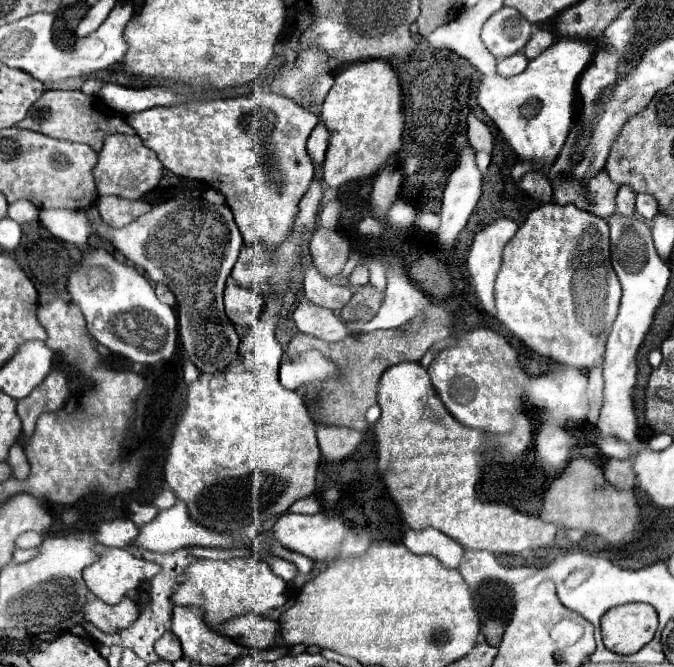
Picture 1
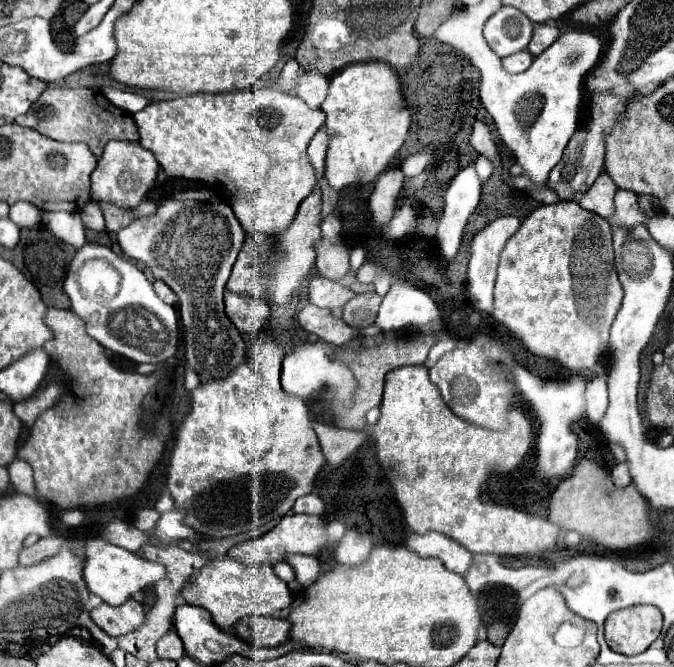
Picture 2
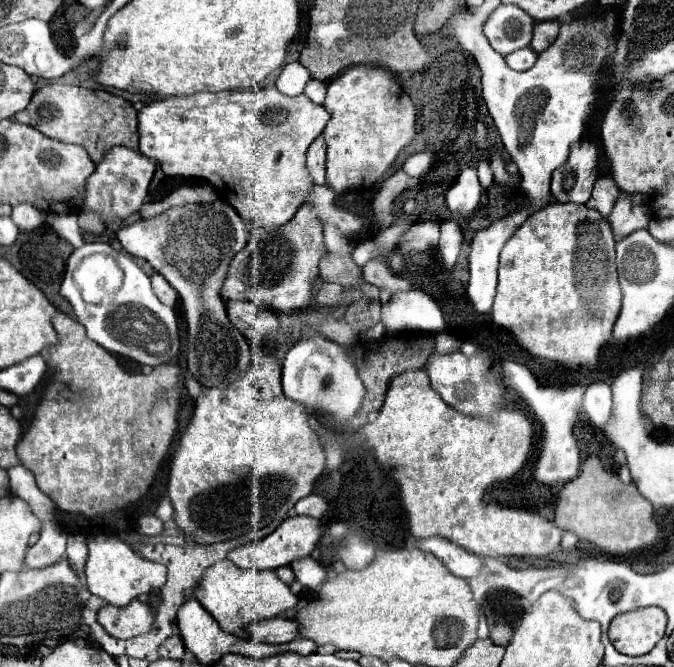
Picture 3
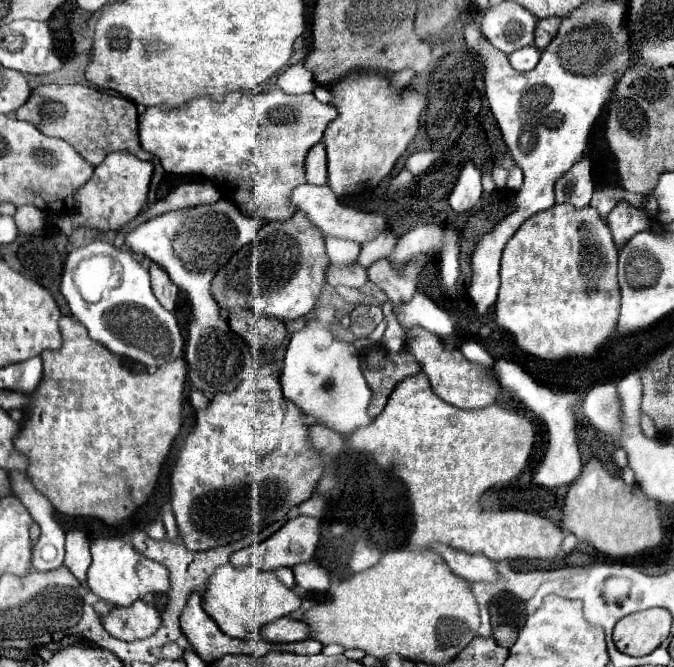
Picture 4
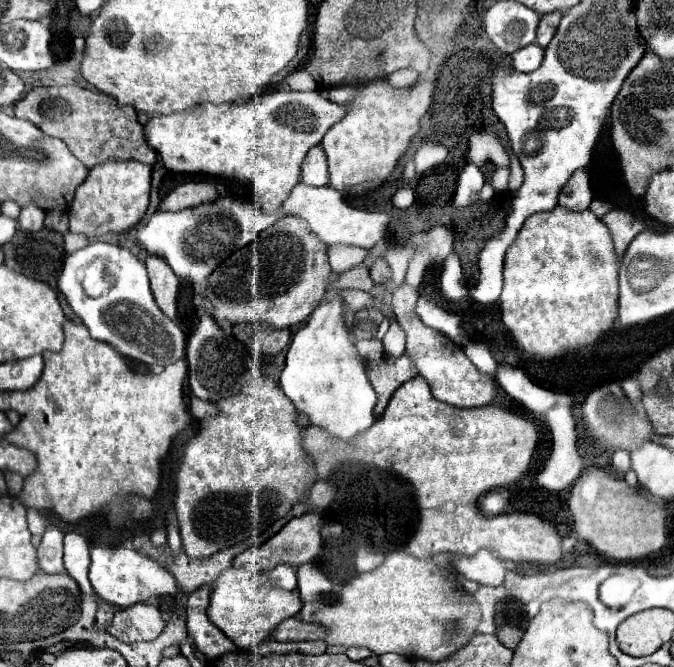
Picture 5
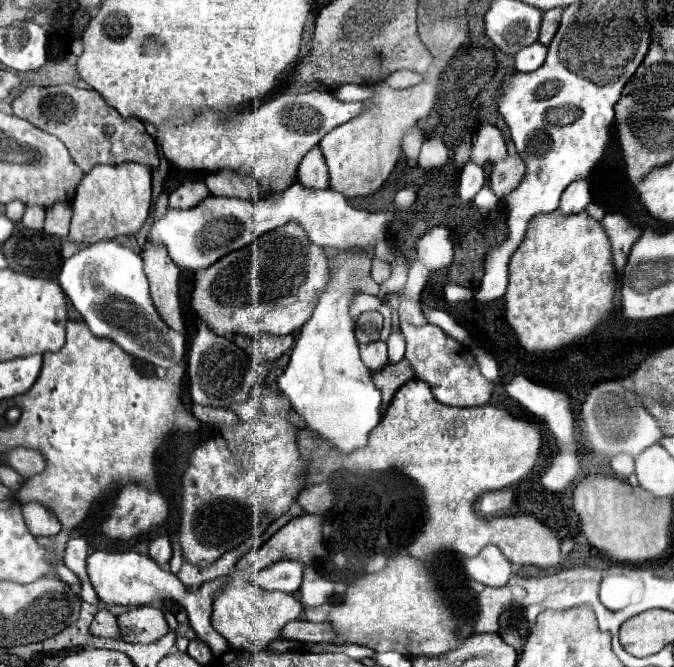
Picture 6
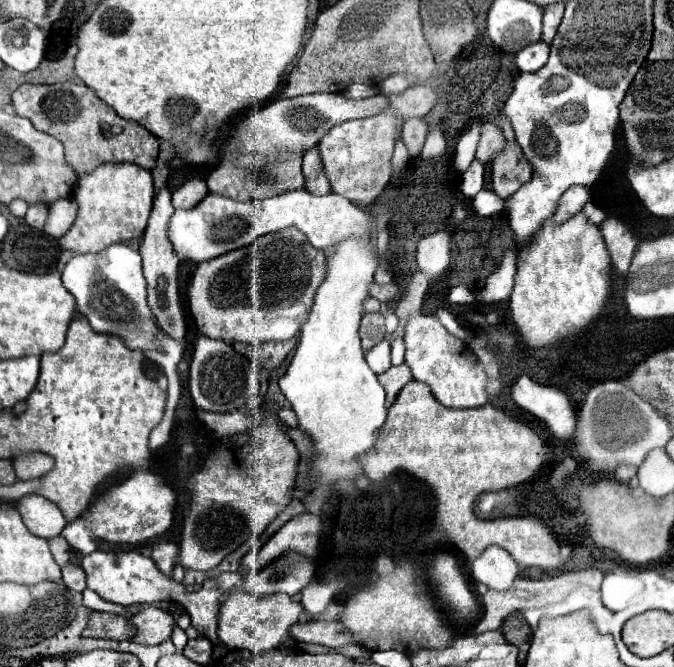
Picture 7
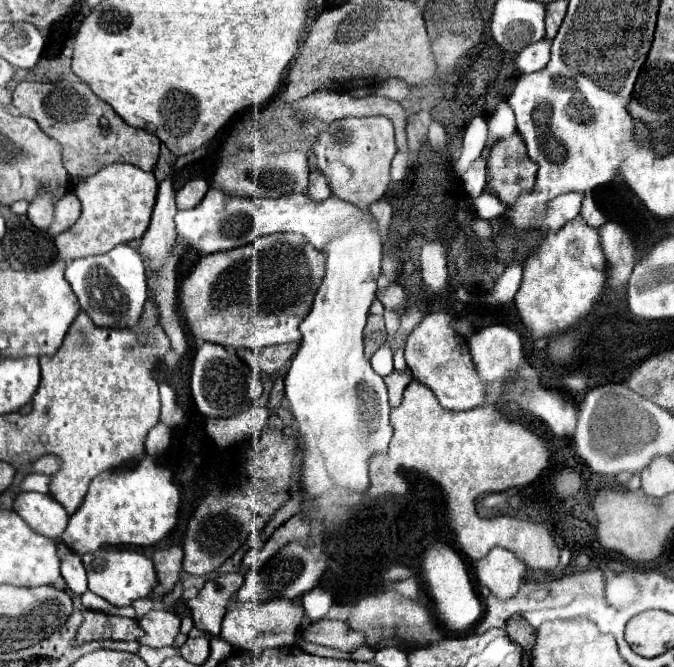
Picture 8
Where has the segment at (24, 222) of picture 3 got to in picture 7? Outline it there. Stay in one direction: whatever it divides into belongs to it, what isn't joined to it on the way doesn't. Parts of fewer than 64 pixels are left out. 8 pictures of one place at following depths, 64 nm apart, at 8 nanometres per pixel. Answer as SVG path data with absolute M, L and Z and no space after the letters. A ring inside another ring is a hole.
M34 204L34 206L28 208L24 220L26 220L26 224L28 224L30 228L42 230L42 226L44 226L44 222L46 222L46 214L48 214L48 206L44 206L44 204Z

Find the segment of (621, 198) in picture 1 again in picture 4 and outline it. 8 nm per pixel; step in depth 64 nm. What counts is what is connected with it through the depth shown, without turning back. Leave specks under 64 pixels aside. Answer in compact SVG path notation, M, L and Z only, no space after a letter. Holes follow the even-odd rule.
M618 202L612 212L606 216L606 222L612 230L614 242L620 248L626 240L630 240L634 234L648 230L650 216L644 208L634 208L628 202Z

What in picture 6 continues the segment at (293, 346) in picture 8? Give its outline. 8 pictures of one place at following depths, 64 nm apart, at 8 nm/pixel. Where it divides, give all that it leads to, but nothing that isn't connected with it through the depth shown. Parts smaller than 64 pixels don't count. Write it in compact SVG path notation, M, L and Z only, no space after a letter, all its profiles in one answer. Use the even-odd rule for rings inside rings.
M242 334L234 336L234 342L240 344L256 364L271 363L272 360L280 358L286 350L292 348L294 336L272 336L272 334L262 334L260 338L248 338ZM256 346L256 348L254 348Z

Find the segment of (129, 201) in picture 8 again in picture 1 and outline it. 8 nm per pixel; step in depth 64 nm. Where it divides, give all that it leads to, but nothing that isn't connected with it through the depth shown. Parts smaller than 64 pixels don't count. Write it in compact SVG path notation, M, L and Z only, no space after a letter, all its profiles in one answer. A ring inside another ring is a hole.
M110 134L104 138L104 146L98 152L98 162L92 170L92 174L94 174L100 196L114 194L114 196L122 196L128 200L138 200L160 184L160 180L164 176L164 166L158 160L158 156L142 144L140 136Z

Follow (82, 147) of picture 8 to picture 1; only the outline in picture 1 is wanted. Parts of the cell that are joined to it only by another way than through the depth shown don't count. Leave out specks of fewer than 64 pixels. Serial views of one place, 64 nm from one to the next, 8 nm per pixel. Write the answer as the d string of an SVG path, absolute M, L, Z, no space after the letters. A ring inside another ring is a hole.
M80 90L44 92L40 96L40 100L36 100L36 104L32 104L32 108L28 110L28 116L18 124L18 128L34 130L34 132L46 134L50 138L58 138L58 140L84 142L96 152L102 148L102 140L108 134L114 134L114 132L134 134L134 130L126 124L122 114L116 116L116 112L112 112L112 108L104 108L104 102L100 98L86 96Z

